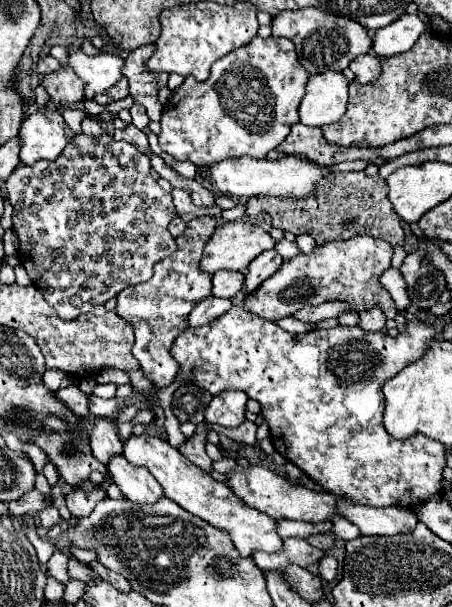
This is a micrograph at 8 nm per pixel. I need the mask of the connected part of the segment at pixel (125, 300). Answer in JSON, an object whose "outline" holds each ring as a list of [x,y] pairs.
{"outline":[[[199,216],[191,220],[185,232],[177,238],[177,250],[169,258],[155,264],[153,278],[143,284],[125,288],[117,296],[115,312],[135,326],[135,344],[131,352],[139,360],[145,378],[151,380],[157,388],[169,386],[175,380],[179,364],[171,358],[169,348],[173,340],[189,326],[187,316],[195,308],[195,304],[211,294],[211,276],[199,270],[199,260],[213,232],[215,218]]]}

